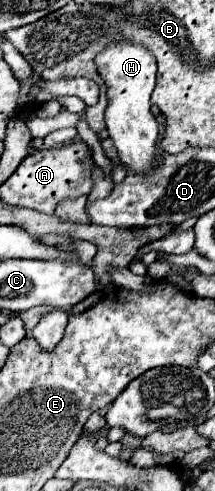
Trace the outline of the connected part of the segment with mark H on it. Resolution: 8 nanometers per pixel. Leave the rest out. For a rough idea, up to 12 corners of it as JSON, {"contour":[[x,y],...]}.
{"contour":[[139,44],[97,56],[105,124],[133,174],[157,166],[157,64]]}

